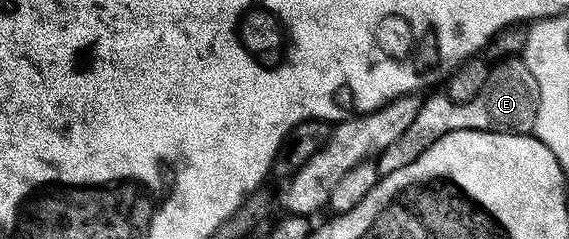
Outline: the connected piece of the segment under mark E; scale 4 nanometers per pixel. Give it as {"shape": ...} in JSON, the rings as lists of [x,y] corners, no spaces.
{"shape":[[[510,56],[498,61],[496,65],[492,67],[486,86],[470,102],[456,103],[445,92],[430,93],[430,98],[424,99],[419,116],[415,116],[415,121],[408,126],[407,132],[403,132],[403,136],[399,136],[399,140],[395,140],[391,148],[380,154],[375,164],[378,171],[387,175],[411,164],[411,160],[419,160],[422,152],[431,148],[435,140],[447,136],[447,132],[500,130],[502,134],[530,133],[537,119],[537,102],[540,100],[540,90],[535,76],[531,74],[531,68],[521,56]]]}

